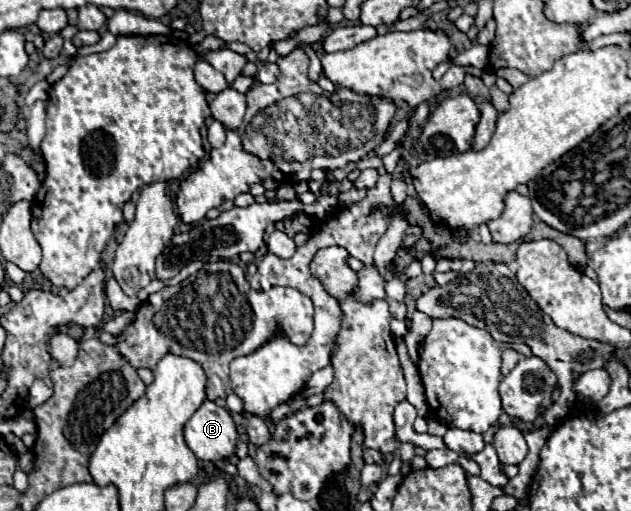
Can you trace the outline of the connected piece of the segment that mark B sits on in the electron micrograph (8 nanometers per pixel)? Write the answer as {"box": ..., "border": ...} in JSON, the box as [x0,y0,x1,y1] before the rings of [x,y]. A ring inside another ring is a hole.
{"box":[185,400,239,462],"border":[[[205,400],[185,424],[185,442],[197,460],[219,462],[235,452],[239,434],[231,414]]]}

